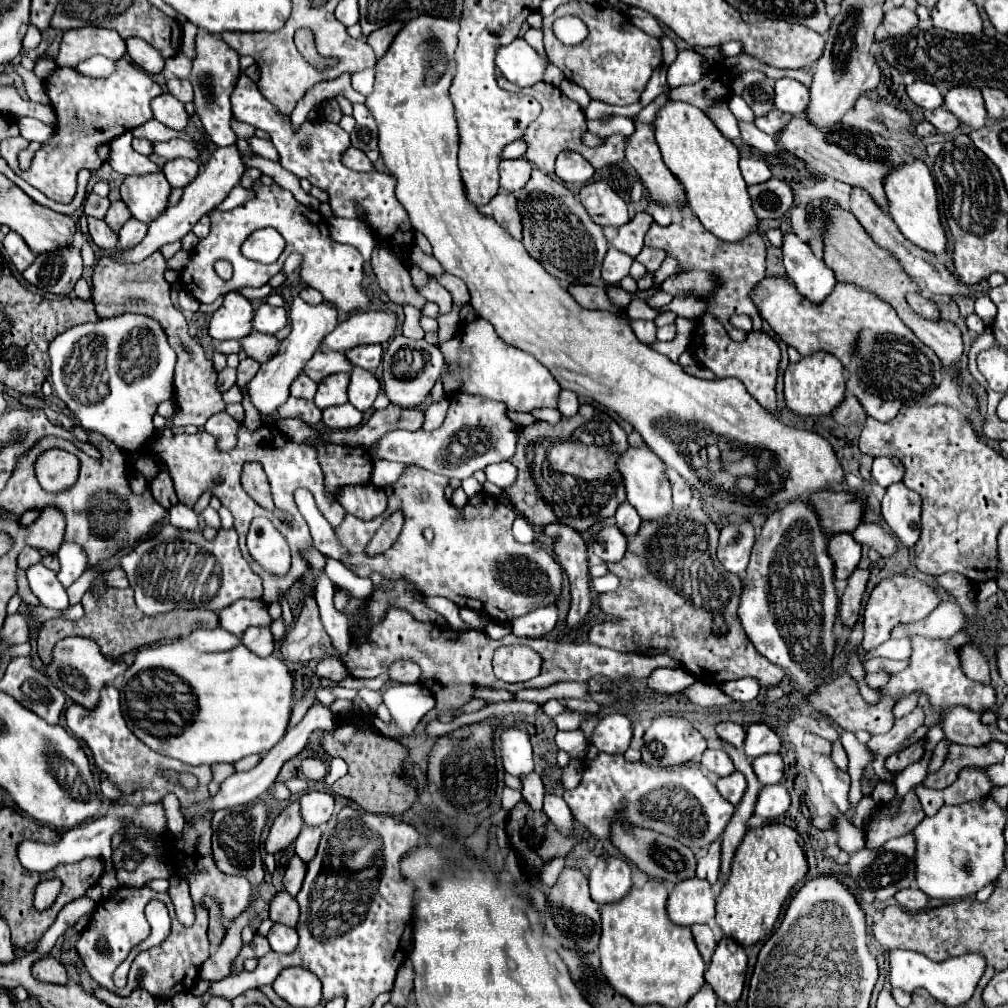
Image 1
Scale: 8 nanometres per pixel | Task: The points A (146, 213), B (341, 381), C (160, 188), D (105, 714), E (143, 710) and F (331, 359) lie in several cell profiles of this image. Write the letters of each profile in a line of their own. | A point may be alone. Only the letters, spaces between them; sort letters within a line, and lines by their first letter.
A C
B
D
E
F

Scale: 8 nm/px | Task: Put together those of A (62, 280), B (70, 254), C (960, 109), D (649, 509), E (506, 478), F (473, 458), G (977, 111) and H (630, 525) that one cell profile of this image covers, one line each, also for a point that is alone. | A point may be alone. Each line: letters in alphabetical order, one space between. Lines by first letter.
A B
C G
D
E
F
H

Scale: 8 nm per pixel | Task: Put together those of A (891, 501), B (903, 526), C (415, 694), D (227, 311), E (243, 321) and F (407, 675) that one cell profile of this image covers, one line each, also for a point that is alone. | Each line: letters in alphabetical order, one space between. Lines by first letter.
A B
C
D E
F

